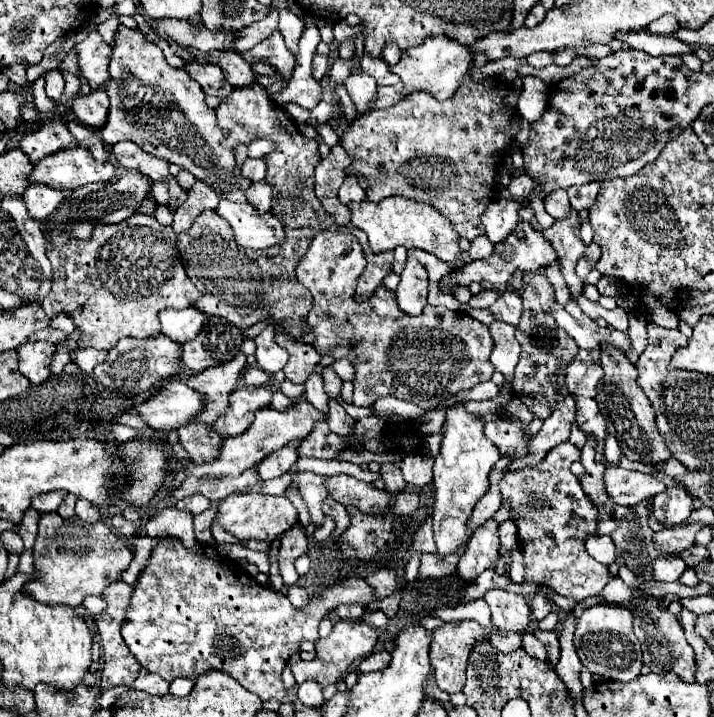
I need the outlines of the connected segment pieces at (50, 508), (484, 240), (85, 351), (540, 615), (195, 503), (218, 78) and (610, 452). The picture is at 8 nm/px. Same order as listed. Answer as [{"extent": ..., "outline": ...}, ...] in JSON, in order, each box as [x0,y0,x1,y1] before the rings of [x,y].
[{"extent":[31,490,65,514],"outline":[[[53,490],[53,492],[45,492],[45,494],[39,494],[31,500],[31,506],[41,512],[41,514],[47,514],[47,512],[55,512],[63,500],[65,492],[63,490]]]},{"extent":[469,234,493,260],"outline":[[[483,234],[483,236],[477,236],[473,242],[471,242],[471,250],[469,250],[469,258],[475,260],[475,258],[485,258],[485,256],[491,256],[493,252],[493,244],[491,240]]]},{"extent":[71,348,107,374],"outline":[[[79,348],[71,352],[71,362],[75,362],[85,374],[91,374],[93,368],[107,358],[105,350],[93,350],[93,348]]]},{"extent":[531,588,553,620],"outline":[[[545,588],[537,590],[531,598],[531,614],[535,620],[543,620],[553,610],[553,600],[547,596]]]},{"extent":[177,496,209,516],"outline":[[[189,496],[189,498],[179,500],[177,508],[185,510],[185,512],[191,512],[195,516],[195,514],[201,514],[209,508],[209,500],[205,496]]]},{"extent":[183,62,233,98],"outline":[[[185,62],[185,64],[183,64],[183,70],[185,70],[195,82],[201,84],[201,88],[203,88],[205,94],[225,98],[225,96],[229,96],[231,90],[233,90],[233,86],[227,84],[227,80],[225,80],[225,76],[223,76],[223,70],[221,70],[217,64]]]},{"extent":[605,436,621,466],"outline":[[[607,436],[607,440],[605,440],[605,452],[607,452],[607,462],[615,466],[619,462],[621,448],[619,448],[619,442],[613,436]]]}]

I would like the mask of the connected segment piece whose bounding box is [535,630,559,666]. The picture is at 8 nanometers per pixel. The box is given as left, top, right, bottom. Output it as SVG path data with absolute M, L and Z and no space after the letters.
M535 630L535 636L547 646L547 662L555 666L559 662L559 634L555 630L553 632Z

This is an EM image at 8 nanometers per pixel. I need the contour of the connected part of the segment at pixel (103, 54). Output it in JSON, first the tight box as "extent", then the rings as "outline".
{"extent":[75,32,111,88],"outline":[[[91,32],[81,44],[75,46],[79,68],[83,76],[89,80],[91,88],[103,88],[109,76],[109,56],[111,46],[99,36],[97,32]]]}

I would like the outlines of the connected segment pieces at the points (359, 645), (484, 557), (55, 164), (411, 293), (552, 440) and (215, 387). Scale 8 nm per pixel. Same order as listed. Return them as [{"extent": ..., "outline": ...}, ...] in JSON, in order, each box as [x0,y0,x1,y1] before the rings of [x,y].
[{"extent":[289,620,377,688],"outline":[[[339,620],[327,638],[319,638],[315,642],[315,660],[311,660],[311,662],[301,660],[295,664],[289,664],[289,668],[291,668],[297,684],[315,680],[315,682],[319,682],[319,686],[325,688],[329,684],[335,684],[349,670],[349,666],[353,662],[369,656],[375,650],[375,644],[377,644],[377,632],[369,624],[365,624],[361,620],[349,620],[349,622]]]},{"extent":[459,518,499,578],"outline":[[[489,518],[485,520],[475,534],[471,536],[465,554],[459,560],[459,574],[463,578],[473,578],[481,574],[483,570],[491,568],[493,562],[499,558],[499,532],[497,532],[497,520]]]},{"extent":[25,144,115,190],"outline":[[[79,144],[63,148],[37,160],[33,172],[25,176],[29,184],[45,184],[55,190],[75,190],[91,182],[109,182],[115,176],[111,162],[97,162],[91,152]]]},{"extent":[395,258,429,316],"outline":[[[409,258],[401,274],[401,282],[395,290],[399,308],[409,316],[419,316],[427,304],[427,288],[429,280],[425,268],[413,258]]]},{"extent":[505,396,575,472],"outline":[[[567,396],[563,402],[555,406],[551,416],[543,422],[543,428],[529,440],[527,444],[529,452],[519,460],[513,460],[505,468],[505,472],[521,470],[525,466],[537,466],[551,448],[569,440],[573,422],[575,422],[575,396]]]},{"extent":[185,354,247,426],"outline":[[[239,354],[235,356],[235,360],[227,364],[211,366],[199,374],[189,376],[185,384],[191,386],[195,392],[201,392],[207,402],[191,422],[209,424],[209,426],[215,424],[215,420],[227,410],[229,394],[237,388],[245,368],[247,368],[245,354]]]}]

